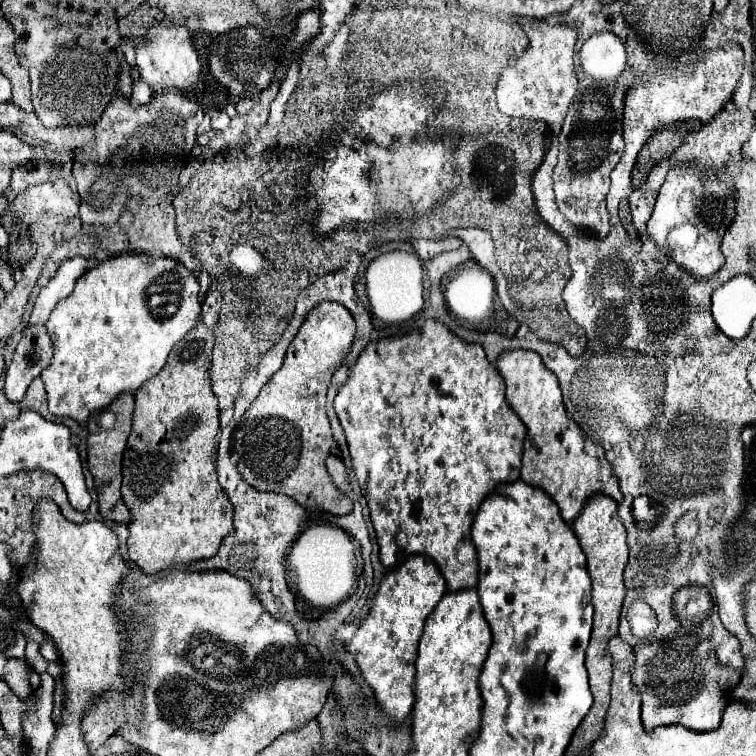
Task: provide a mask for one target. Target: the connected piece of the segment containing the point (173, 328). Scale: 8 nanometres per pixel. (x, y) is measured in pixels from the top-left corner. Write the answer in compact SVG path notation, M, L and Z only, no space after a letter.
M122 251L88 269L76 281L68 299L54 307L46 323L54 345L54 357L40 373L48 393L48 411L58 417L70 417L78 423L86 423L94 411L106 409L106 405L110 405L120 393L134 393L142 383L154 377L160 367L166 365L172 347L198 323L198 319L198 279L174 259L156 259L146 253Z

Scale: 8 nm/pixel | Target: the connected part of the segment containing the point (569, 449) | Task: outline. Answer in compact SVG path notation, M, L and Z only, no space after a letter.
M514 349L500 353L496 367L506 381L506 399L510 407L518 413L528 429L520 469L522 481L544 489L558 503L566 523L572 523L572 519L578 517L582 505L594 493L604 493L620 503L622 493L614 471L604 457L604 449L592 443L578 423L568 417L562 403L560 385L556 377L544 367L542 357L536 351Z

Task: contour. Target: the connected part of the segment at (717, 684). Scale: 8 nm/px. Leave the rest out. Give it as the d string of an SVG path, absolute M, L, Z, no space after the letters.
M676 635L674 645L658 645L652 641L636 647L634 655L632 683L638 685L642 697L642 725L646 731L674 723L692 731L712 731L720 725L728 705L726 689L732 689L740 681L740 675L716 661L714 647L708 639Z

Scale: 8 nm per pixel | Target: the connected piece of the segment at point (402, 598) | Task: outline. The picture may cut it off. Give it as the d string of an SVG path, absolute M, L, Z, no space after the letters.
M410 555L398 567L392 567L374 595L366 621L358 627L346 649L356 657L362 677L374 689L380 709L390 721L400 723L408 717L414 705L414 661L418 641L424 631L424 621L446 593L446 581L436 563L426 555Z

